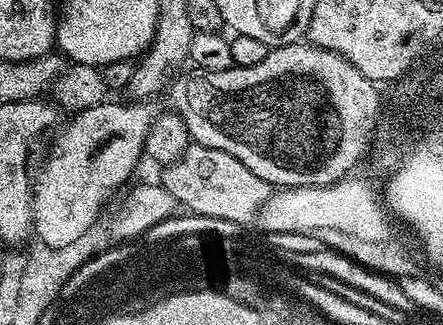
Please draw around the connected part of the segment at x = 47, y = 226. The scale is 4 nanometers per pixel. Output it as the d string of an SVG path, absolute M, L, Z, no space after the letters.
M150 102L117 103L97 104L75 112L66 125L63 123L53 133L50 153L32 180L33 235L39 236L47 249L68 246L69 241L83 234L90 220L100 220L100 210L106 199L133 174L138 159L143 159L146 135L156 109Z

